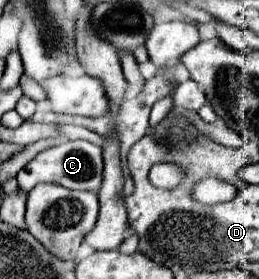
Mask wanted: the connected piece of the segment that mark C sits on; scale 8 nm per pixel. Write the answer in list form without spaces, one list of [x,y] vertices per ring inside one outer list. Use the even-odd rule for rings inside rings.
[[[66,141],[62,145],[40,151],[22,171],[18,171],[18,185],[30,191],[38,183],[56,183],[66,189],[82,189],[98,193],[102,185],[102,149],[90,141]]]

